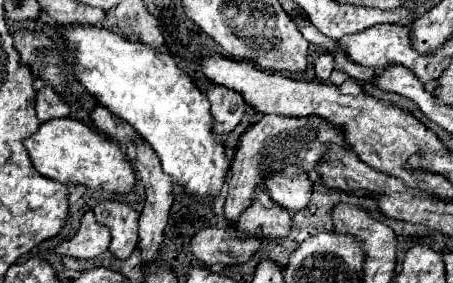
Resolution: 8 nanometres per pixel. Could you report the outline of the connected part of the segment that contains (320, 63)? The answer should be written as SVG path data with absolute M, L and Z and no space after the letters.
M322 54L314 60L314 70L320 82L326 82L330 78L330 72L334 70L334 58L332 54Z

